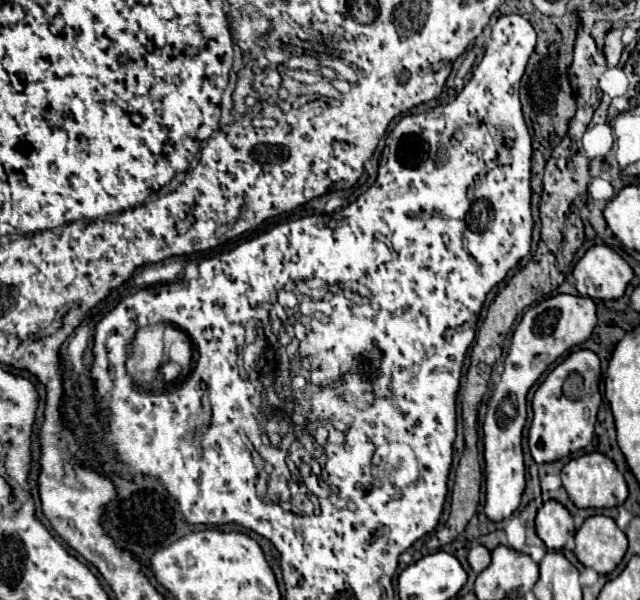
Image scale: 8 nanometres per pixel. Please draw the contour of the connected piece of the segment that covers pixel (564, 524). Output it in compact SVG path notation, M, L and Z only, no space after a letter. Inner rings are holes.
M547 500L535 518L535 528L537 536L545 542L549 550L561 550L567 540L575 534L575 522L569 510L557 502L557 500Z

